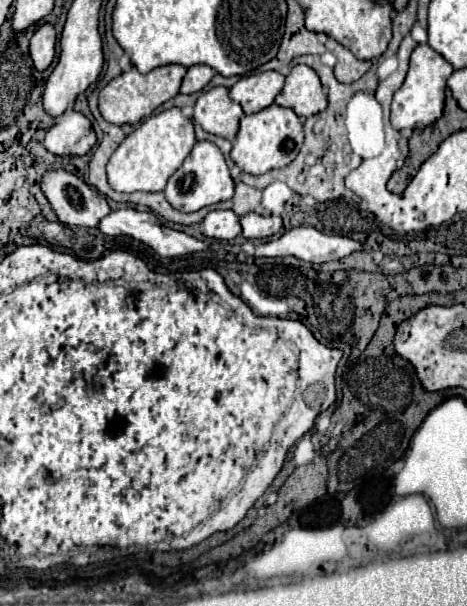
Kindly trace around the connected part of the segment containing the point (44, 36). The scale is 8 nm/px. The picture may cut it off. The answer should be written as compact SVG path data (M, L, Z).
M44 23L36 29L36 33L30 39L30 57L34 61L34 67L38 71L44 71L50 67L56 55L56 29L50 23Z

